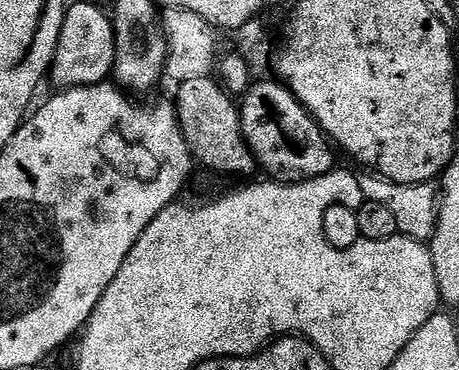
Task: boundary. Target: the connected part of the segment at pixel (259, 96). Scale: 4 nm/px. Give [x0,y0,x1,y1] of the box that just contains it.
[239,79,336,184]

